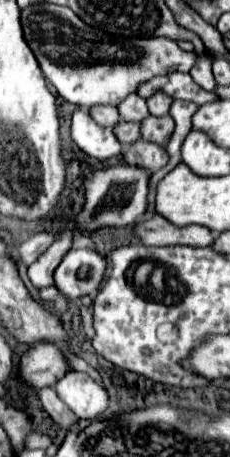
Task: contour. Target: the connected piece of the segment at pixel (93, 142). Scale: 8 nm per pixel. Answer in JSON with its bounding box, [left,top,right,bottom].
[71,107,121,161]

